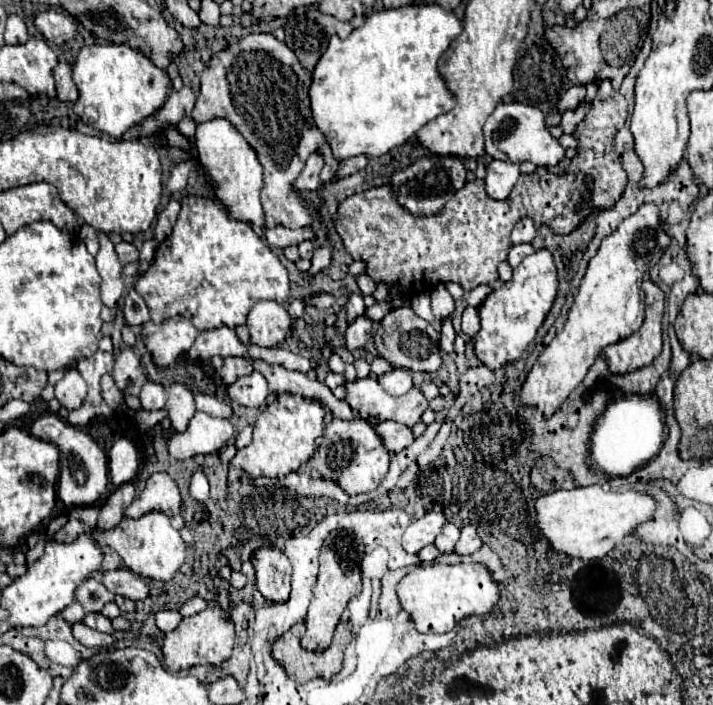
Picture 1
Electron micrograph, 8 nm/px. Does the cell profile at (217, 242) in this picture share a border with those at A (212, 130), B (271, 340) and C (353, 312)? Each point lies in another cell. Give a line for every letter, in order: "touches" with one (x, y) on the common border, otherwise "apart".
A: touches (239, 219)
B: touches (258, 301)
C: apart

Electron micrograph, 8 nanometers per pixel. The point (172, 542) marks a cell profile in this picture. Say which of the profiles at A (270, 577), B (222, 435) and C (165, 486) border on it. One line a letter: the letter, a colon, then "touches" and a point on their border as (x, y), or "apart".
A: apart
B: apart
C: touches (146, 513)

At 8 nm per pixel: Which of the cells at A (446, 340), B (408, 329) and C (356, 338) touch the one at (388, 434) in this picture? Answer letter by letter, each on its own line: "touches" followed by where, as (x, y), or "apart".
A: apart
B: apart
C: apart

